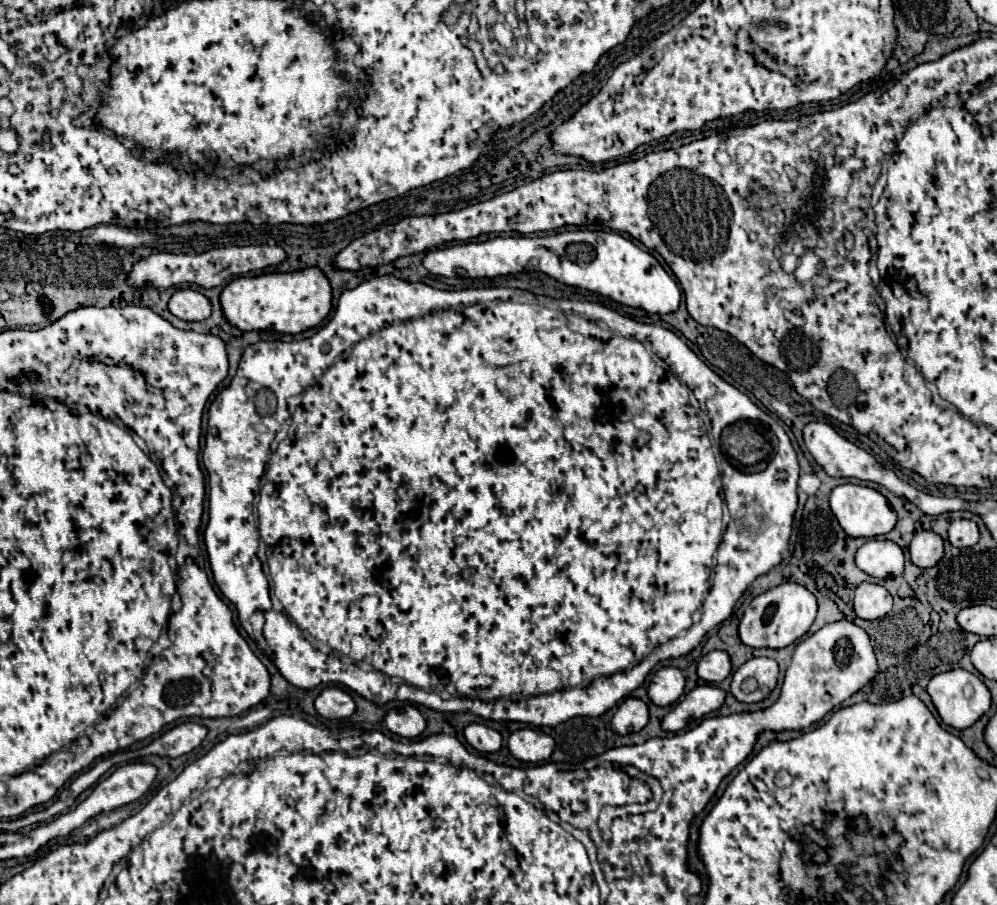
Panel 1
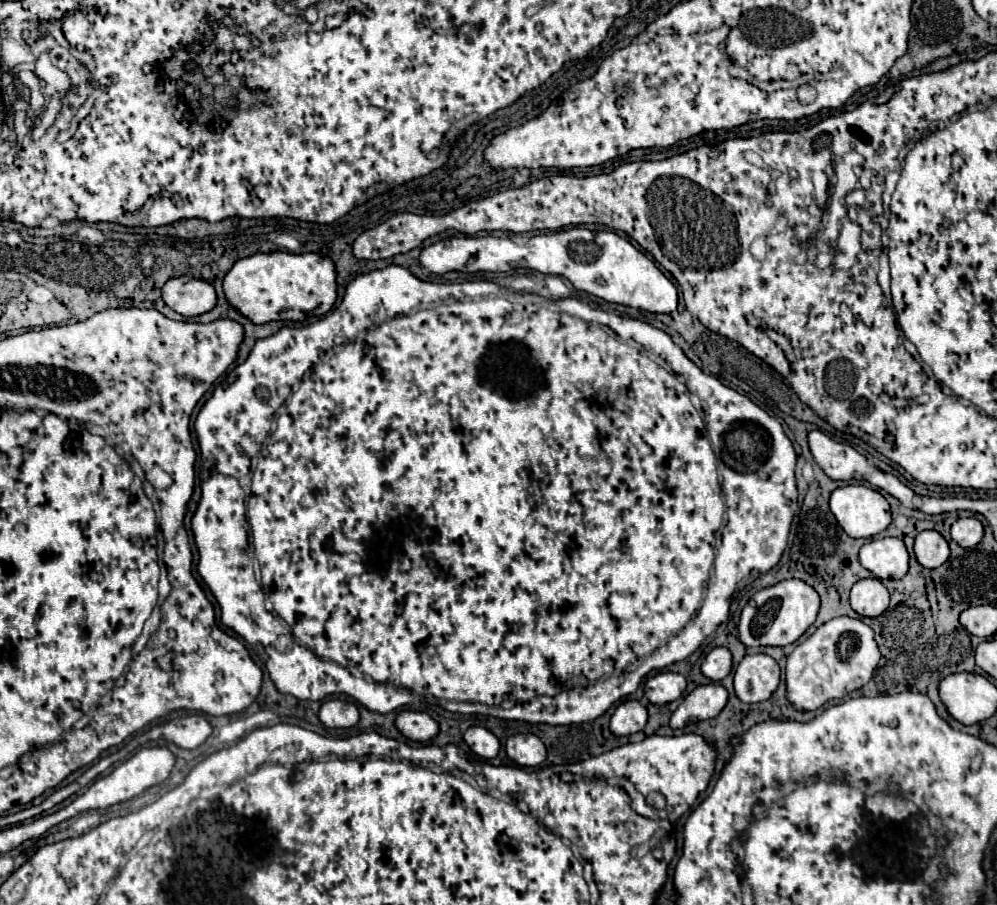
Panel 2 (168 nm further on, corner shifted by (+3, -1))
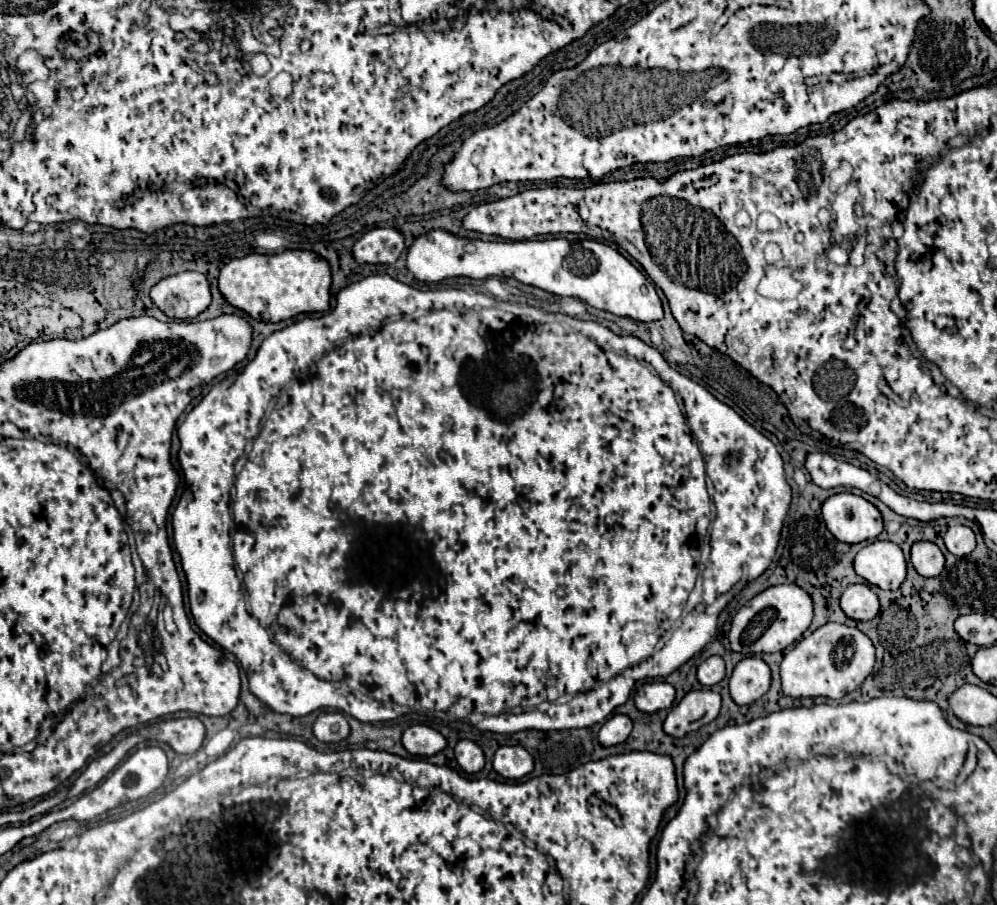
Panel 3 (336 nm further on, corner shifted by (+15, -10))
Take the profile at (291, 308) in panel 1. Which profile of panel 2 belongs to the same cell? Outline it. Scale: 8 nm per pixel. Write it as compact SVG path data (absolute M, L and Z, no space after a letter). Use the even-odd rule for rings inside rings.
M256 253L234 263L224 277L224 293L230 305L252 323L302 321L312 315L328 313L336 303L336 269L332 259L320 253Z

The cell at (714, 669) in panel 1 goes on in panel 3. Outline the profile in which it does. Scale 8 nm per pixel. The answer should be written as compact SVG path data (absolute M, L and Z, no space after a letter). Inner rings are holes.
M710 656L708 660L704 660L700 666L698 666L698 674L696 674L696 678L698 678L698 682L702 684L702 686L714 686L714 684L718 684L722 678L724 678L724 660L720 658L720 656Z

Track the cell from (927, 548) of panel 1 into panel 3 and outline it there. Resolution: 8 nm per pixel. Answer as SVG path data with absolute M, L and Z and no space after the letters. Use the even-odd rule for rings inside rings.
M914 542L910 550L910 560L916 572L924 578L932 578L944 568L944 554L934 542Z

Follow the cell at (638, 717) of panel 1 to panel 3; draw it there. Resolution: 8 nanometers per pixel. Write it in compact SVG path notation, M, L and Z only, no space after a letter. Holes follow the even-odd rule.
M614 714L598 732L598 740L602 746L622 744L632 732L632 720L626 714Z

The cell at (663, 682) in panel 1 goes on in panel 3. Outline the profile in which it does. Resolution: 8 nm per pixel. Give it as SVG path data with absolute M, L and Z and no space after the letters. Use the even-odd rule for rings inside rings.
M646 682L634 694L636 708L642 712L658 712L670 708L674 702L674 686L668 682Z

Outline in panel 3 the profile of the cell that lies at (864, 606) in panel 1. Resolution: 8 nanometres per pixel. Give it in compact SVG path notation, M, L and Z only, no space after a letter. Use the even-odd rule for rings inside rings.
M864 584L848 586L840 598L840 606L848 618L858 622L872 620L880 610L878 596Z

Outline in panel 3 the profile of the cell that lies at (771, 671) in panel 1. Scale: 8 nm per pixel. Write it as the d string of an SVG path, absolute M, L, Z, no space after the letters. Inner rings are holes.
M750 656L734 666L730 676L730 696L738 706L760 700L770 688L770 668L762 658Z

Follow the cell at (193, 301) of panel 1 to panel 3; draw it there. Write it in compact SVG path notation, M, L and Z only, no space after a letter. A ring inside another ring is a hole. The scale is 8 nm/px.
M180 272L150 290L152 302L172 320L192 320L210 306L210 286L200 272Z

